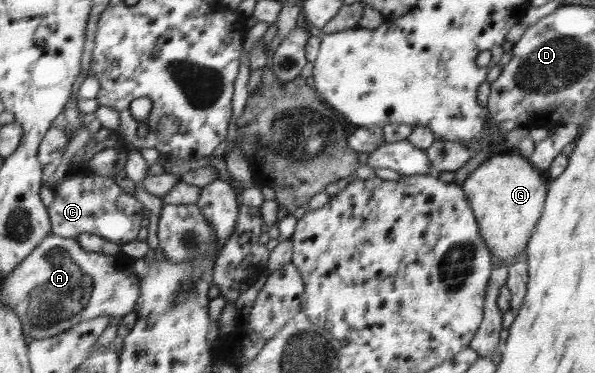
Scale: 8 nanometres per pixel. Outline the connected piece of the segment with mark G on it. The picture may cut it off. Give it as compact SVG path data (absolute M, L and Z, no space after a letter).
M503 152L482 162L470 172L462 187L474 209L479 234L491 249L492 257L498 257L509 267L514 256L526 250L539 225L546 198L546 184L542 176L521 155Z

